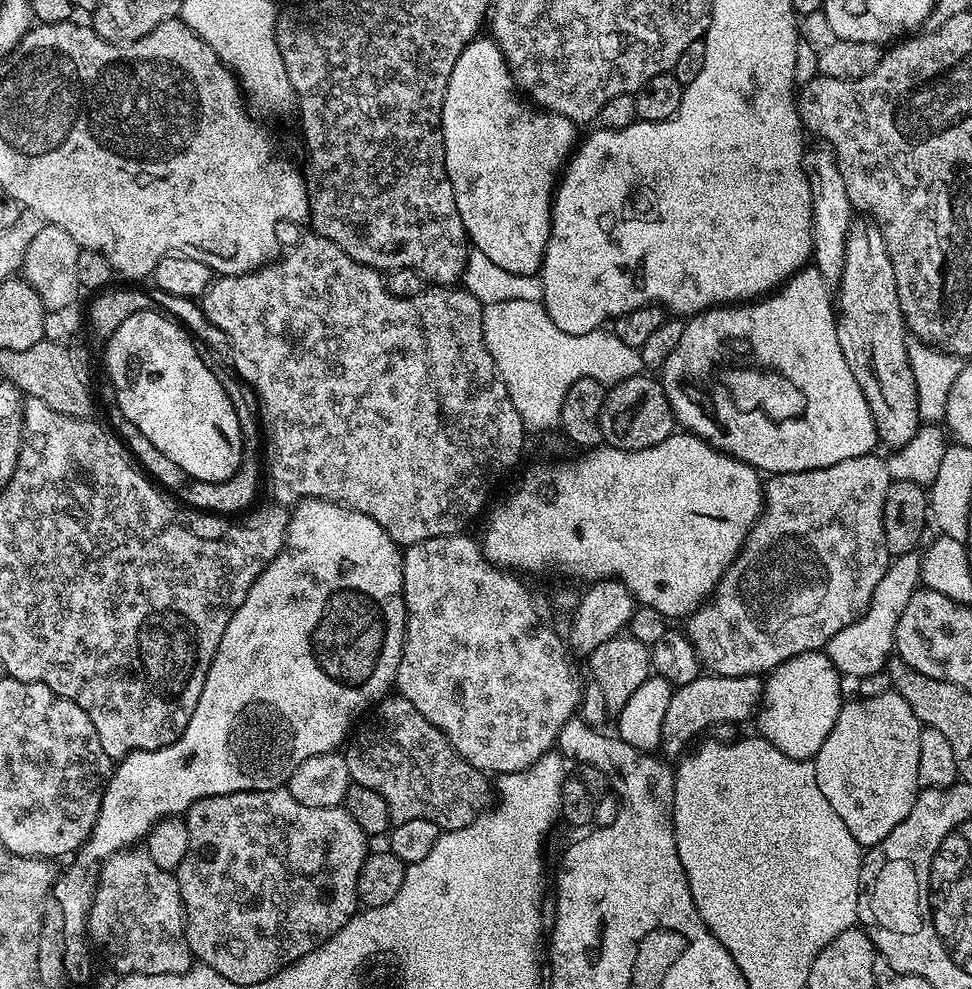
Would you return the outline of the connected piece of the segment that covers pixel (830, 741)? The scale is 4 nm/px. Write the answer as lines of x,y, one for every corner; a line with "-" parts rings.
895,690
878,694
878,698
855,698
841,707
838,718
822,742
822,750
814,758
818,790
826,794
826,802
834,806
834,814
846,822
846,830
867,850
873,848
914,806
920,783
918,782
918,738
922,727
920,719
910,710
910,702

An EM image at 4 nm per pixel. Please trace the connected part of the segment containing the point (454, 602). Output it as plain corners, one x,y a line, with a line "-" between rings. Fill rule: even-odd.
468,534
459,536
443,536
430,538
417,544
409,544
403,549
404,569
404,608
408,611
408,620
404,623
404,649
400,655
400,665
396,671
395,687
399,695
404,696
414,707
422,713
426,722
434,722
438,730
470,762
470,766
480,769
485,774
503,774
505,772
521,772
530,767
538,758
553,751
554,745
559,741
561,732
569,727
568,719
577,715
581,705
582,687
576,677
576,668
568,661
569,649
565,641
552,628
547,628
540,621
536,608
532,605
532,596
515,580
517,577
511,571
496,567
484,557
484,549
468,537

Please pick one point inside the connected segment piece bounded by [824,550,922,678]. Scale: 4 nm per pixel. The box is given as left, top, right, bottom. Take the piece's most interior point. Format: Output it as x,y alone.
864,647

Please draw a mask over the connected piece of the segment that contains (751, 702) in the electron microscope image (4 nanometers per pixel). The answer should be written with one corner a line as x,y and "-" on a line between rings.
701,674
698,679
688,682
673,691
670,703
666,708
666,715
662,722
661,741
668,740
690,740
694,734
720,724
739,724
738,722
748,718
751,719
759,707
760,699
763,696
763,679
760,676
714,676

